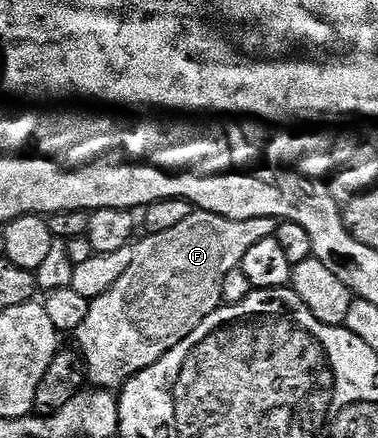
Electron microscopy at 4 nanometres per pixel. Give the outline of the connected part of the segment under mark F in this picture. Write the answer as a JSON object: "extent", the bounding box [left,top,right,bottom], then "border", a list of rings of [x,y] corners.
{"extent":[72,214,279,389],"border":[[[198,214],[187,215],[172,230],[164,230],[164,234],[142,236],[133,245],[134,257],[128,270],[120,274],[108,292],[89,301],[88,314],[74,329],[72,339],[78,343],[85,375],[95,389],[121,389],[136,373],[180,346],[223,303],[224,278],[239,271],[244,254],[256,242],[271,239],[279,225],[269,216],[228,220],[194,215]]]}

